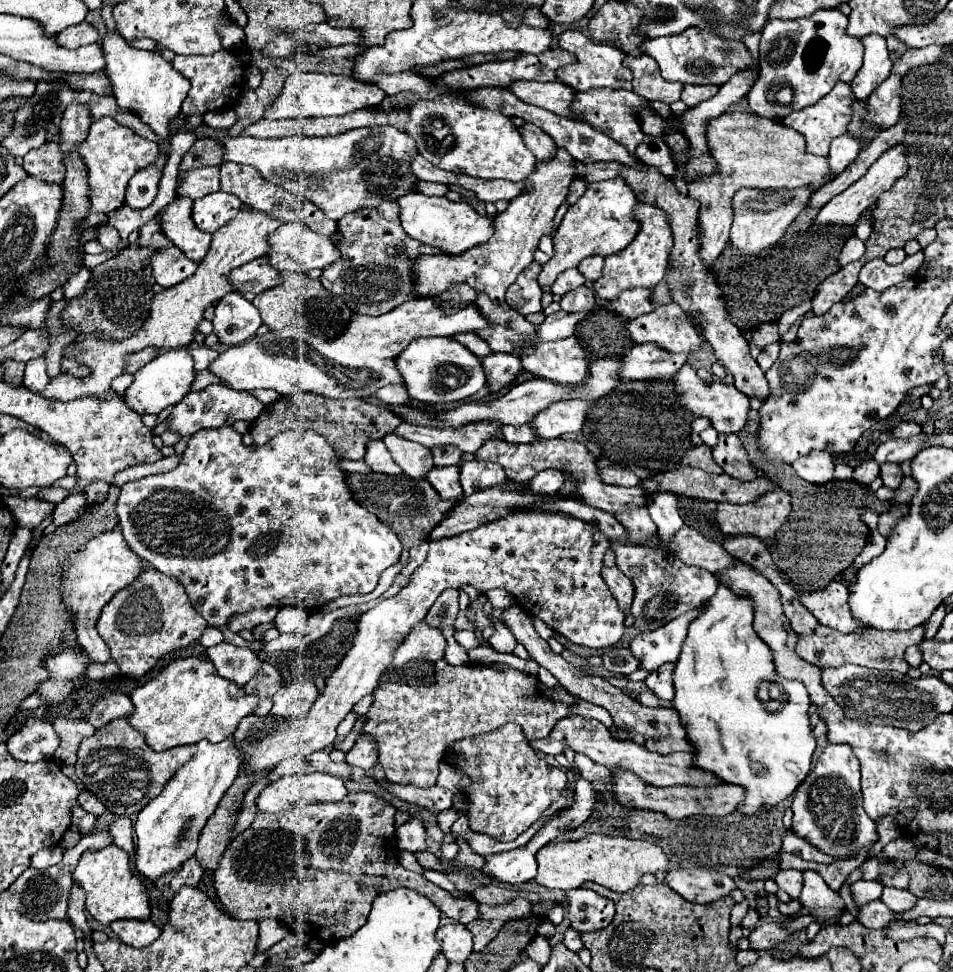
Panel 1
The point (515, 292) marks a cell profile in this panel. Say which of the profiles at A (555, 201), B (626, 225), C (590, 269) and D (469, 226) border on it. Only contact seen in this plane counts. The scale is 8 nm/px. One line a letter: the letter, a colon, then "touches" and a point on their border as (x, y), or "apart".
A: touches (515, 279)
B: touches (538, 276)
C: apart
D: apart

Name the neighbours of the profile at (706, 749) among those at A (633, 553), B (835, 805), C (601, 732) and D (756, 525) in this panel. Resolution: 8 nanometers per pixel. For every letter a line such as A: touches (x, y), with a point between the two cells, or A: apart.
A: touches (714, 593)
B: touches (803, 781)
C: touches (703, 770)
D: apart

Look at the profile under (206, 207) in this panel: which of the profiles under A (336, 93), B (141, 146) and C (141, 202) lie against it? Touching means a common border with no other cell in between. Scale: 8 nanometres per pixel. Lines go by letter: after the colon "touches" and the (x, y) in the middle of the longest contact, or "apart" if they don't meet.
A: apart
B: apart
C: apart

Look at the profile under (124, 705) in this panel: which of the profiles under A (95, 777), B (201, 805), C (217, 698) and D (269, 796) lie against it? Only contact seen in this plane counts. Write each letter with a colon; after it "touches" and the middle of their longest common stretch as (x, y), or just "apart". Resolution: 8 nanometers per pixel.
A: touches (110, 721)
B: apart
C: touches (132, 705)
D: apart

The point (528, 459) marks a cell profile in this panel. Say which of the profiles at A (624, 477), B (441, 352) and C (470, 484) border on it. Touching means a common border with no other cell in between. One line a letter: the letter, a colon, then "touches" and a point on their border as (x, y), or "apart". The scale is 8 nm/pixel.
A: touches (612, 484)
B: apart
C: touches (494, 463)

